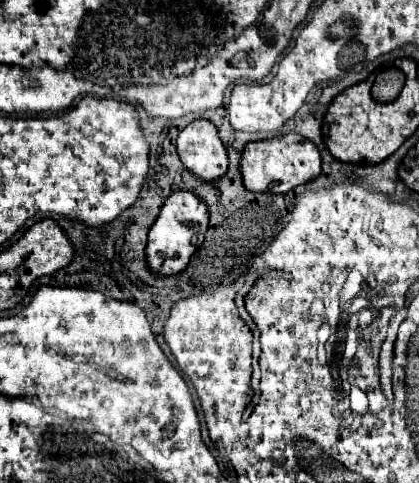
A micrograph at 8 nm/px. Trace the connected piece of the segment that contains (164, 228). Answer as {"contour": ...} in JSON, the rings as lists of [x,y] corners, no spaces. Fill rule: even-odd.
{"contour":[[[173,191],[161,207],[159,217],[155,219],[151,231],[149,231],[149,245],[147,245],[147,263],[153,267],[155,273],[161,275],[173,275],[187,267],[191,255],[201,243],[195,243],[197,239],[203,239],[209,225],[209,209],[201,201],[201,197],[195,191]]]}

